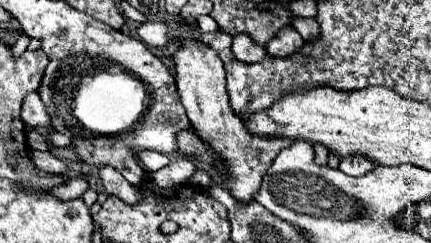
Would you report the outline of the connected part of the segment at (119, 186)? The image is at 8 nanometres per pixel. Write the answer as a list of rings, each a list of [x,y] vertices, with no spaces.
[[[105,166],[103,170],[99,170],[99,178],[101,178],[105,192],[119,196],[123,202],[135,204],[135,202],[141,200],[139,190],[135,190],[117,170],[111,170],[111,166]]]

